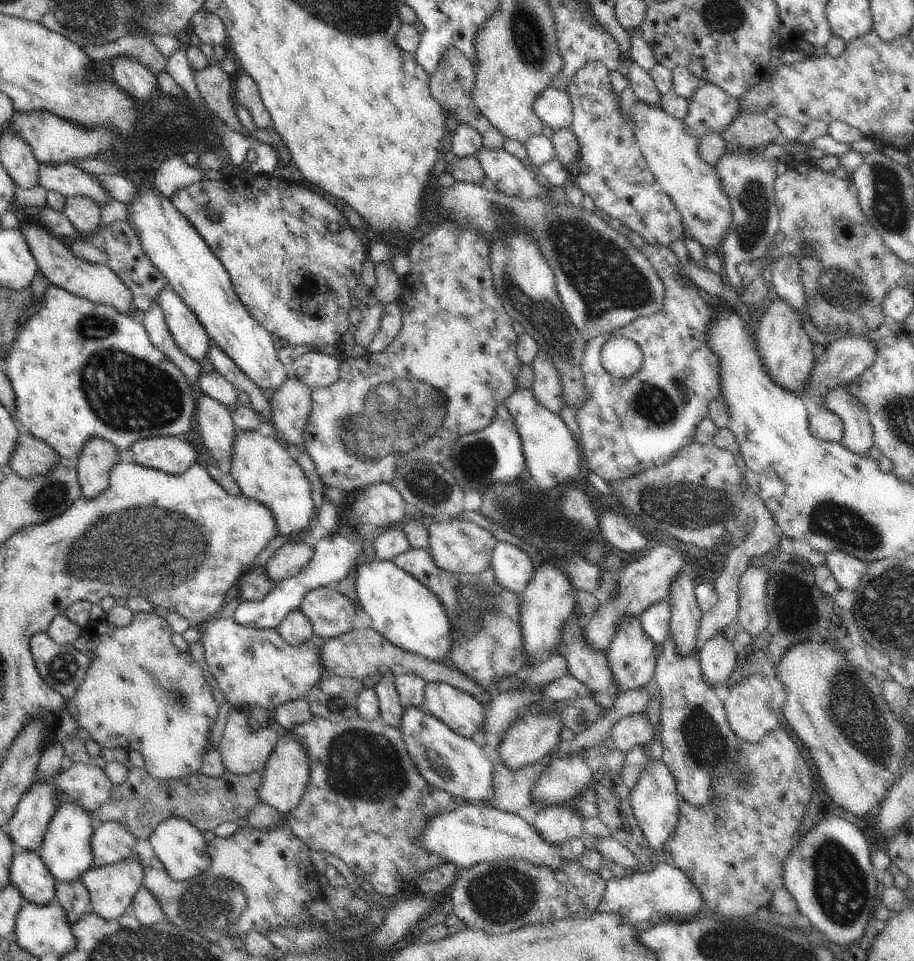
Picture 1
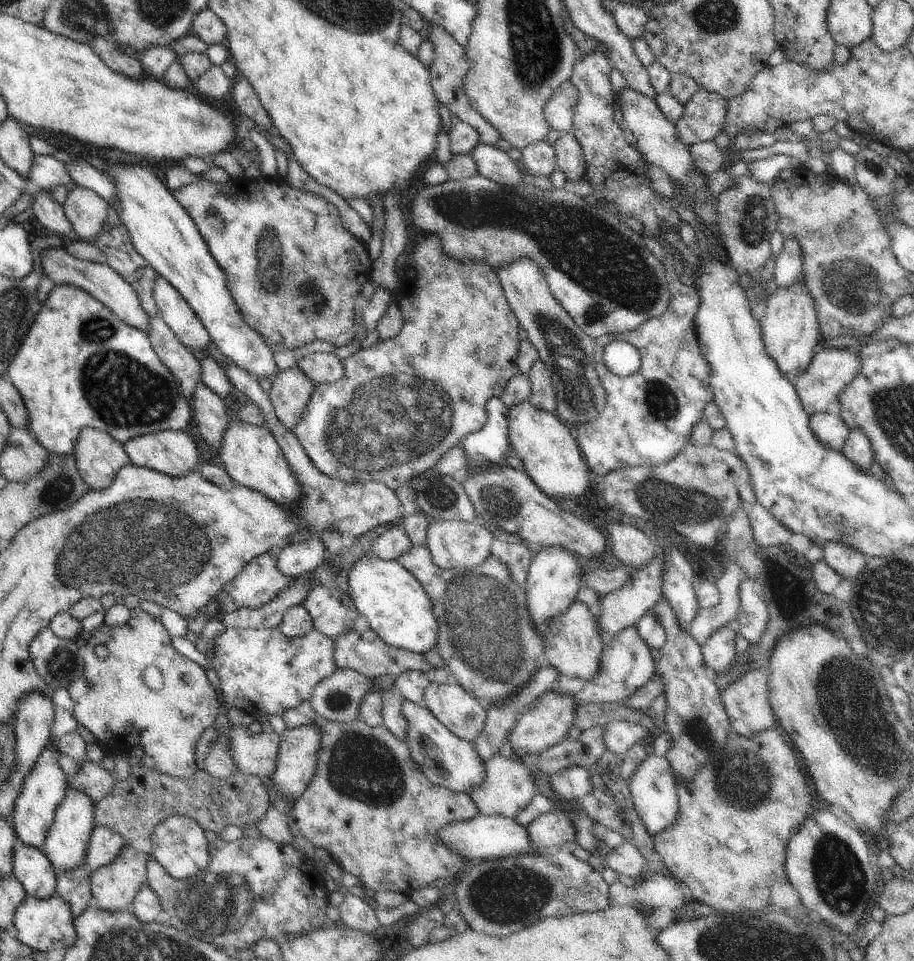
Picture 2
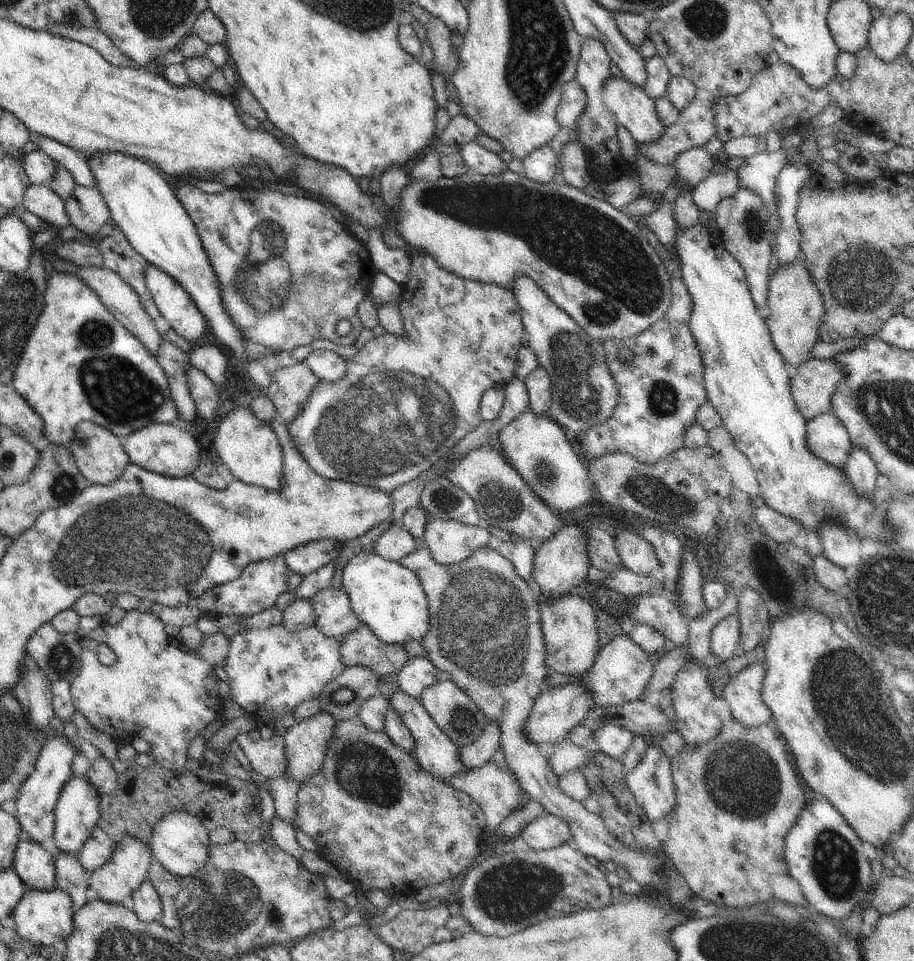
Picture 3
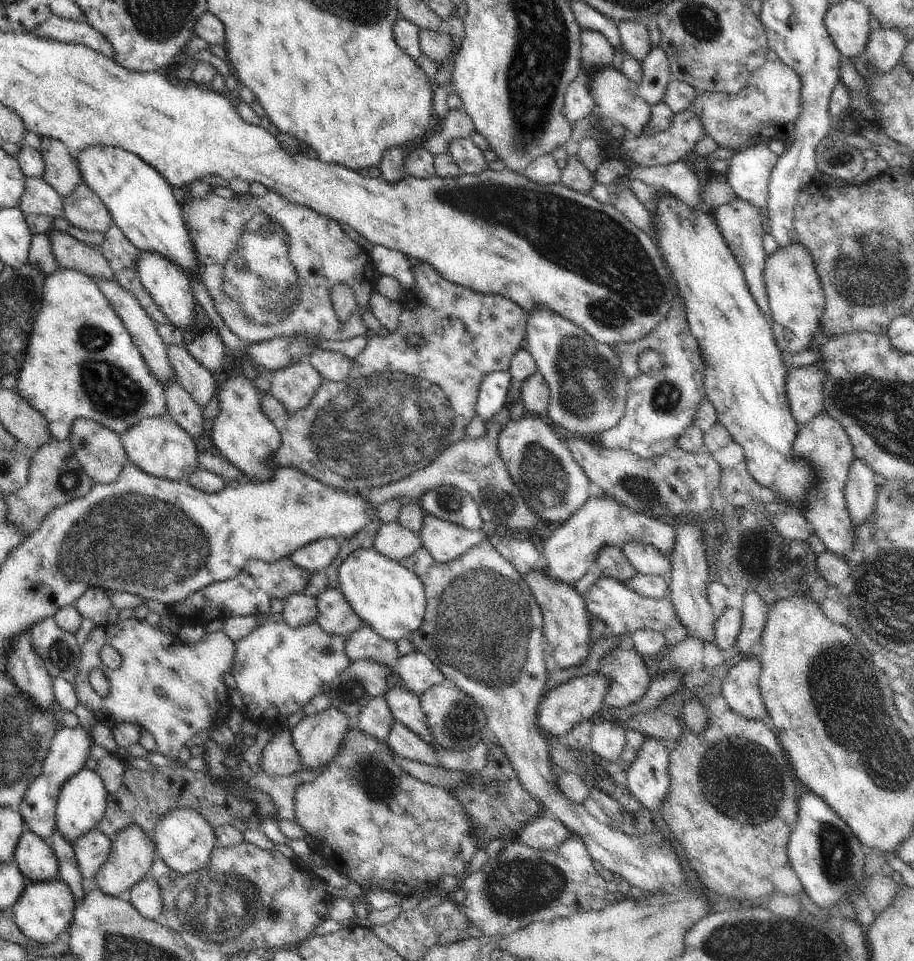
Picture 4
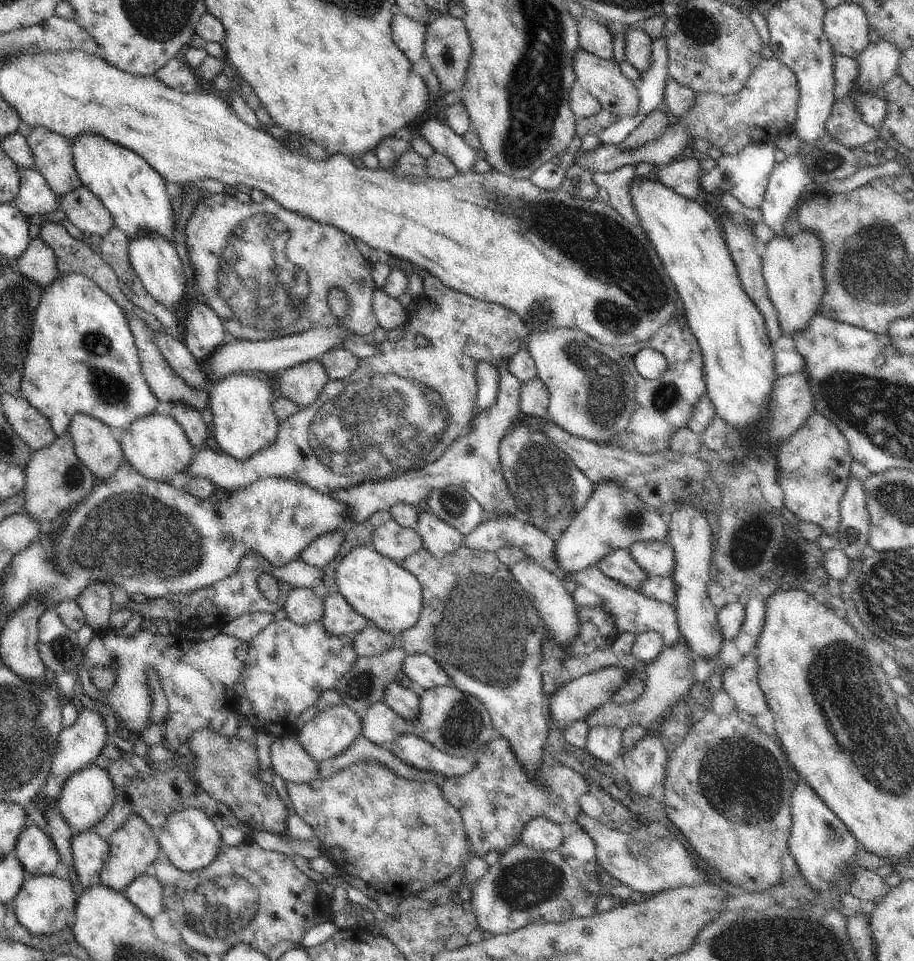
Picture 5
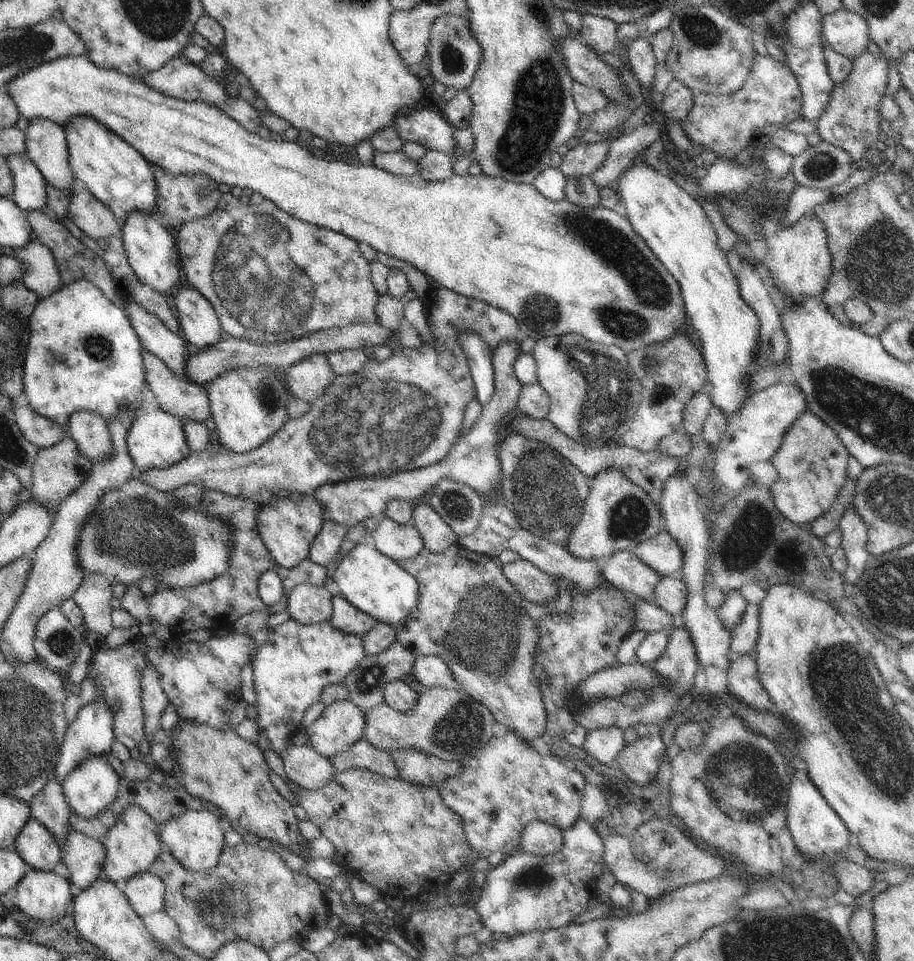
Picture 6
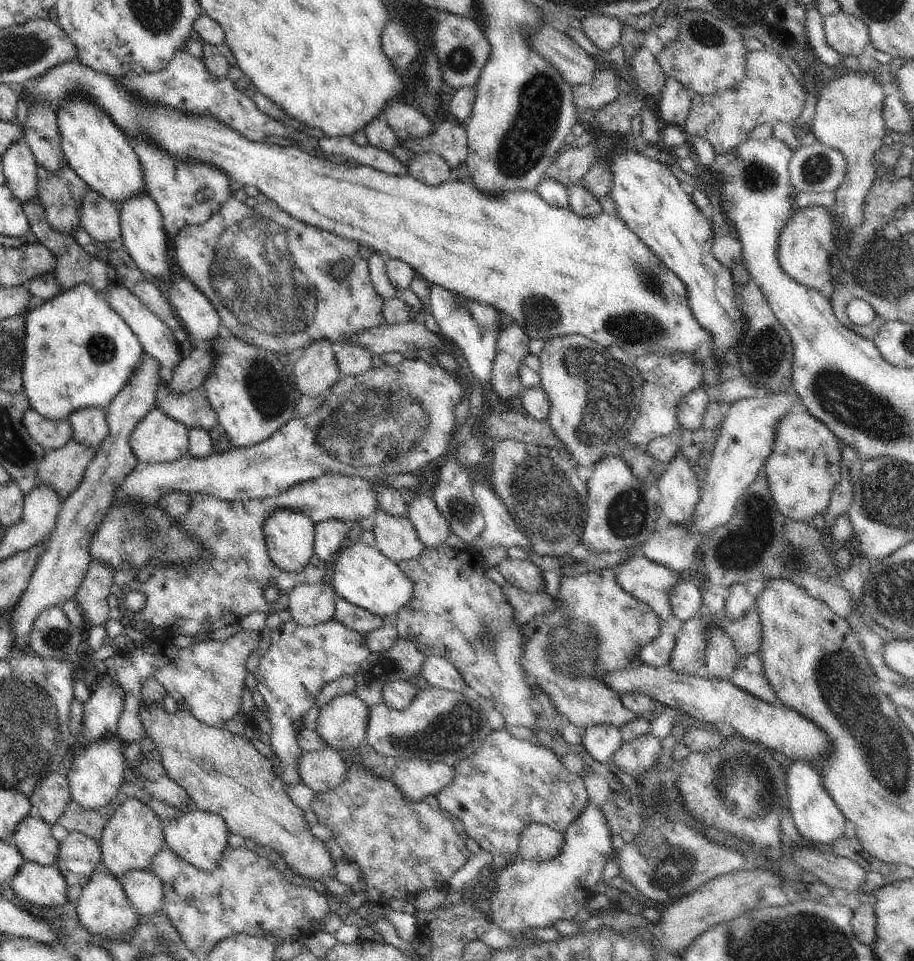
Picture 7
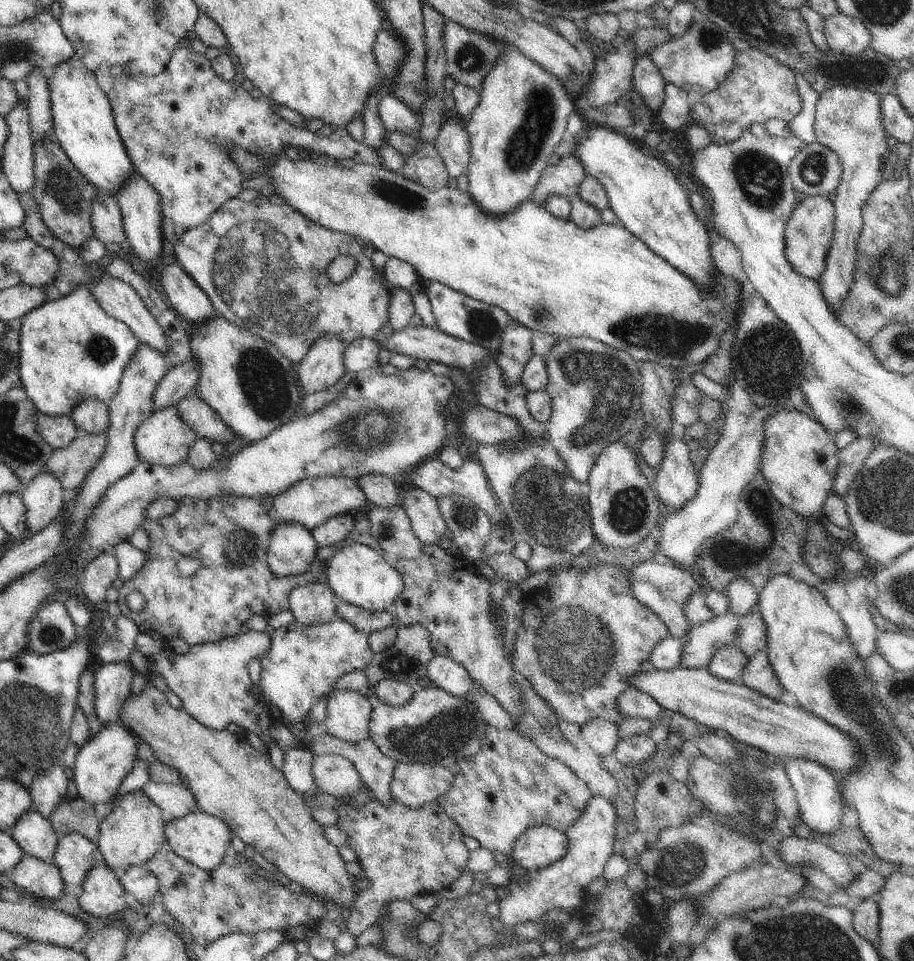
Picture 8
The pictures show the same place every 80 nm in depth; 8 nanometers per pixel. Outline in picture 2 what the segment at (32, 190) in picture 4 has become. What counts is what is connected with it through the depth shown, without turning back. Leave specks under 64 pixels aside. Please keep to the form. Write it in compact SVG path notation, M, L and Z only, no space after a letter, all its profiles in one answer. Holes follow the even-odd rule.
M35 189L34 204L30 211L36 216L38 223L54 236L62 236L68 240L77 238L70 220L66 218L63 206L60 206L46 191Z

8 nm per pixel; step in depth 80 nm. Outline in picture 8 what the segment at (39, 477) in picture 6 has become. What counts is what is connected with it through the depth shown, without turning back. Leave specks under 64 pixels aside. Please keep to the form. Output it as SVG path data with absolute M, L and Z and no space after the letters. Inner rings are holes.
M108 429L102 434L77 437L67 448L54 449L44 472L50 472L62 484L64 500L74 499L76 490L84 483L86 476L104 456L108 442Z

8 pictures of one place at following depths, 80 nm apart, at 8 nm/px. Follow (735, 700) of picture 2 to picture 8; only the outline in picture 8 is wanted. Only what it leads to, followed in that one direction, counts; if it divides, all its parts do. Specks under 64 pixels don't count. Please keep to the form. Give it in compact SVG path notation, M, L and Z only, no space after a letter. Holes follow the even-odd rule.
M767 649L757 652L751 659L742 676L739 684L747 686L756 692L760 692L764 696L769 696L771 699L780 700L784 688L778 675L775 675L775 670L772 668L768 658Z

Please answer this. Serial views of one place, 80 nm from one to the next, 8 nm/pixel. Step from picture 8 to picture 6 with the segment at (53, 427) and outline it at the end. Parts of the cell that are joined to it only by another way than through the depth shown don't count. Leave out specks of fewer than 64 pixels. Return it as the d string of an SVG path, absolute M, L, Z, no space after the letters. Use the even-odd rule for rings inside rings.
M20 399L13 405L15 419L22 434L39 449L57 445L68 433L67 426L60 426L53 420L38 414L25 400Z

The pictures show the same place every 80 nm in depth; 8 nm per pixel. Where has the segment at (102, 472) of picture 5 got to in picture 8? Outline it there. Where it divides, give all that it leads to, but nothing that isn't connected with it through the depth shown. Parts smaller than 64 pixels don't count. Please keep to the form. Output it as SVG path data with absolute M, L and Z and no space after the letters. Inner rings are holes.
M82 400L70 414L76 426L76 436L90 436L102 434L109 429L109 406L102 400Z

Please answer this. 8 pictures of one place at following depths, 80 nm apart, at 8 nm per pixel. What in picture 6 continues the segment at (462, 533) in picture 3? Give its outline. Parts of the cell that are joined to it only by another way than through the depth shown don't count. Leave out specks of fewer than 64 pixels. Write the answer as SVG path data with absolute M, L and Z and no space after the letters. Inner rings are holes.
M426 499L414 504L411 520L430 552L440 554L459 540Z

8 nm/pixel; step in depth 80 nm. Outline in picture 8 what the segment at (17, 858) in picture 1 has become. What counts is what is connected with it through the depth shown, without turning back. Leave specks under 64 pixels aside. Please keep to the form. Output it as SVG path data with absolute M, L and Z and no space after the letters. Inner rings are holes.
M31 809L30 812L22 814L11 833L24 855L34 856L52 864L59 842L54 832L49 820Z

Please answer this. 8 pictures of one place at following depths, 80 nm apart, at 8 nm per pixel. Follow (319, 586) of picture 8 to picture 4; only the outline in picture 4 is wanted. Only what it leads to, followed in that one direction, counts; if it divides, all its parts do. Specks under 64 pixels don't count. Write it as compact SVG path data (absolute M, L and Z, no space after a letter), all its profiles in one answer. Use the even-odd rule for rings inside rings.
M292 593L285 601L283 621L292 628L303 627L316 622L319 613L317 597Z

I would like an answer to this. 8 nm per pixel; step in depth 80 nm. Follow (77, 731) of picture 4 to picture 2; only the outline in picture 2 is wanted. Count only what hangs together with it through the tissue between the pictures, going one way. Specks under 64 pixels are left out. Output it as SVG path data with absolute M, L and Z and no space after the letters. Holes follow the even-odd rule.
M50 742L53 745L47 745L44 748L38 760L38 764L34 766L34 770L29 774L28 780L24 782L24 788L18 800L16 800L13 814L10 817L12 828L16 832L16 838L19 838L23 844L28 846L34 846L41 851L43 850L46 836L52 822L54 822L55 812L60 805L60 802L64 800L68 789L68 776L64 773L64 770L60 767L60 751L54 748L54 742Z

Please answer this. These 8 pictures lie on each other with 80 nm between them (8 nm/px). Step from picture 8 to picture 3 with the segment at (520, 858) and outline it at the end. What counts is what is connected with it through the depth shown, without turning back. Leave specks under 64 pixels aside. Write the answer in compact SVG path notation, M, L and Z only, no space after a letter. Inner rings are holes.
M546 813L535 818L523 830L522 839L536 851L551 850L572 841L568 824L554 814Z

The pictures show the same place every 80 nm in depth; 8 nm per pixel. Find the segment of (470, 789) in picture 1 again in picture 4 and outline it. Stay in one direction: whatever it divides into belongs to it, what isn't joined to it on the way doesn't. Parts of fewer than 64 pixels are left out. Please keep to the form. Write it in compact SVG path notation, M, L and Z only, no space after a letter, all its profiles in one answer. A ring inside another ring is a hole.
M398 687L386 690L384 697L396 721L405 724L427 743L438 745L426 724L427 718L421 709L421 697L414 694L410 689Z

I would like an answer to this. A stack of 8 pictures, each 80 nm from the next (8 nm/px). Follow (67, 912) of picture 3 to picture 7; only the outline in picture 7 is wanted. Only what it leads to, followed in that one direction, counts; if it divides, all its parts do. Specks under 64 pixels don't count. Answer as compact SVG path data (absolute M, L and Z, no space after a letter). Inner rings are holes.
M24 860L10 886L18 897L38 911L59 910L68 901L66 892L69 886L55 865Z

